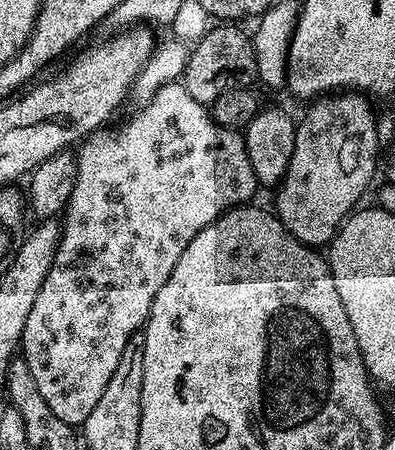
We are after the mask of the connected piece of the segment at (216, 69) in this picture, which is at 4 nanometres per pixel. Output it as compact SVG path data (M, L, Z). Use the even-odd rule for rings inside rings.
M223 22L218 26L211 26L199 40L194 41L181 82L185 90L189 90L193 98L197 98L197 102L209 106L229 90L249 88L256 83L259 71L255 45L252 37L248 33L246 36L239 28L242 27Z

